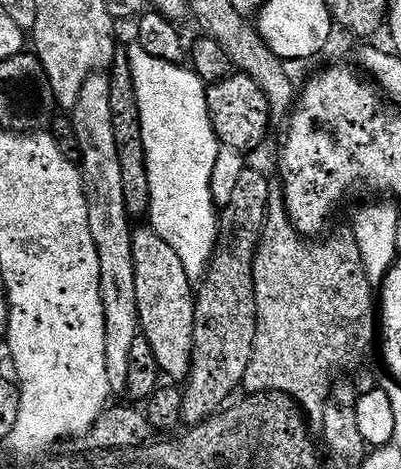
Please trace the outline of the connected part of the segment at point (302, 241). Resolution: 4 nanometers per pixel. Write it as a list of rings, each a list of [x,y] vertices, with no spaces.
[[[270,188],[267,215],[253,260],[257,326],[253,358],[243,382],[244,392],[281,394],[309,415],[320,414],[340,378],[337,376],[344,369],[355,368],[364,359],[369,344],[375,341],[375,287],[367,279],[363,267],[362,242],[358,234],[356,237],[349,229],[335,229],[324,239],[302,237],[289,222],[280,188]]]

